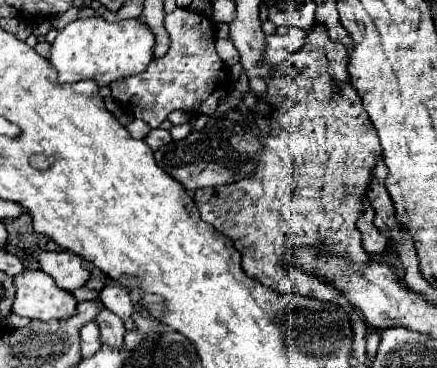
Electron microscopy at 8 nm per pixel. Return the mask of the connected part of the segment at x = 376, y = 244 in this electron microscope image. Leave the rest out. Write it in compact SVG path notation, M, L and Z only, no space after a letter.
M365 203L365 213L361 215L361 219L357 221L357 227L363 235L363 247L365 251L375 257L375 255L383 255L387 249L387 239L377 231L377 227L373 225L373 207L369 203Z

